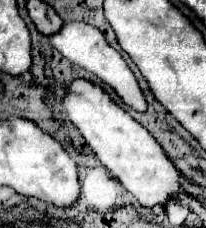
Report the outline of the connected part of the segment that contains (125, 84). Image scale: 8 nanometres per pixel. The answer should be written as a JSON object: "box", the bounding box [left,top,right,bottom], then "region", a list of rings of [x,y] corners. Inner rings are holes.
{"box":[50,22,146,112],"region":[[[68,22],[68,24],[64,24],[64,28],[56,36],[50,36],[50,42],[72,64],[76,64],[76,66],[92,72],[104,84],[108,84],[120,96],[120,100],[126,106],[130,106],[130,108],[134,108],[138,112],[146,112],[146,98],[144,98],[144,94],[142,94],[136,78],[134,78],[134,72],[128,68],[128,64],[120,56],[120,52],[114,50],[106,42],[106,38],[102,36],[102,32],[98,28],[94,28],[90,24],[82,24],[82,22]]]}

